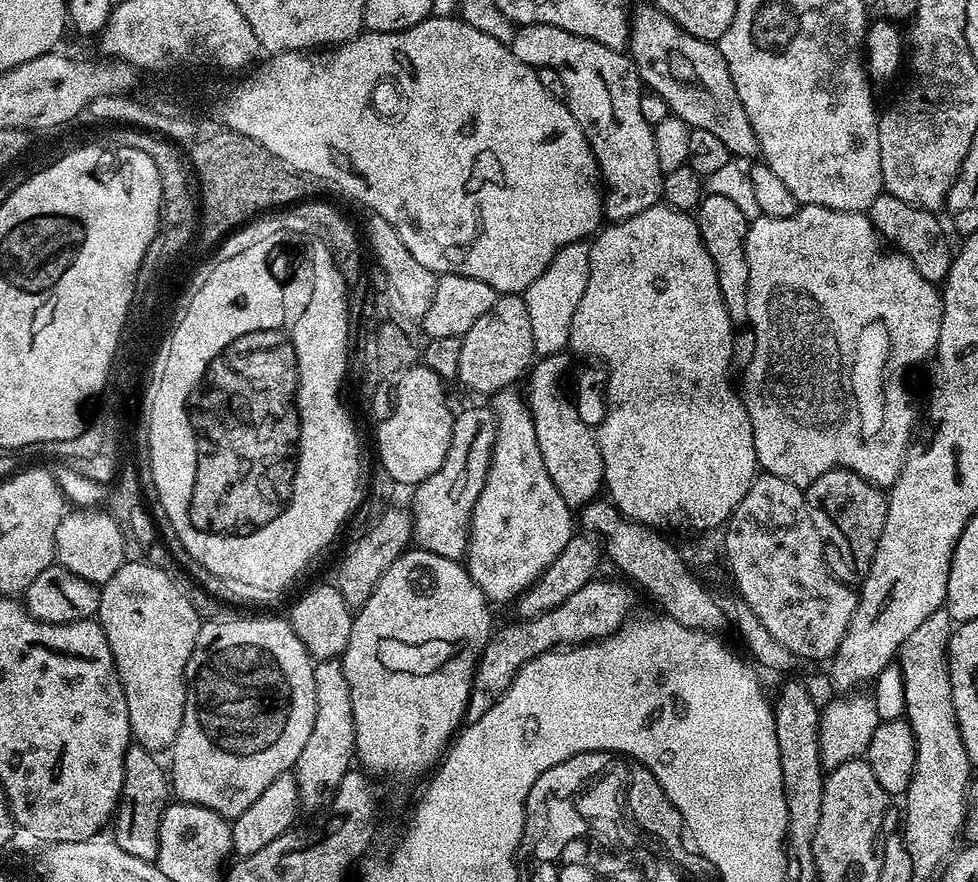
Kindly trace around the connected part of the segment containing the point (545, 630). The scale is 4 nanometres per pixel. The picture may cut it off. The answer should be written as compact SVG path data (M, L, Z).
M594 578L589 584L582 586L582 590L570 594L570 598L566 598L562 606L554 606L554 610L529 620L517 619L516 624L506 625L501 632L500 629L493 631L488 637L488 645L480 649L476 662L472 689L464 711L465 725L470 726L478 722L478 718L484 717L490 711L490 706L494 706L498 698L502 698L502 694L506 694L506 690L512 687L512 679L526 662L561 648L590 644L593 640L604 640L624 627L626 621L633 615L632 603L636 600L635 594L631 592L633 589L623 579L620 579L621 581L600 579Z

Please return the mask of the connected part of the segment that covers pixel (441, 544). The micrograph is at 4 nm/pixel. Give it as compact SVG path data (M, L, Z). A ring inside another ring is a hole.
M491 407L468 408L465 412L455 413L446 462L442 462L442 466L438 466L430 478L415 485L413 491L416 493L412 496L410 511L415 547L430 554L442 554L442 558L458 561L465 559L474 502L478 502L478 494L482 494L495 441L496 414Z

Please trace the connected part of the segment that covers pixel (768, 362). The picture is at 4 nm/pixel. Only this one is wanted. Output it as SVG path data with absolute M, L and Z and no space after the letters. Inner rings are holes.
M806 204L797 207L796 212L790 214L790 218L761 215L749 223L744 249L746 266L750 266L748 324L756 339L756 345L754 358L750 359L750 364L742 371L742 399L750 414L750 426L754 430L757 465L767 475L786 478L786 482L794 482L794 486L805 490L818 478L822 478L822 474L835 468L848 468L881 490L891 489L892 483L898 478L900 467L904 464L904 458L908 455L908 449L914 439L914 429L918 424L918 404L916 408L916 400L908 389L908 371L924 359L925 363L936 351L944 309L941 289L922 278L922 274L914 270L914 262L910 262L910 258L885 247L880 233L862 212L843 212L830 210L826 206Z

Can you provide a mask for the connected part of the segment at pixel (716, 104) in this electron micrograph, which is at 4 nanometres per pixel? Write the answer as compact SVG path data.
M644 2L637 12L635 9L631 13L627 51L640 72L641 81L651 91L666 98L671 115L685 120L691 129L710 130L710 134L716 135L733 157L755 157L759 153L760 143L754 134L754 126L750 126L750 118L746 118L746 110L742 110L742 98L738 98L738 90L734 90L734 78L730 78L730 70L713 41L694 38L689 32L683 32L667 14Z

